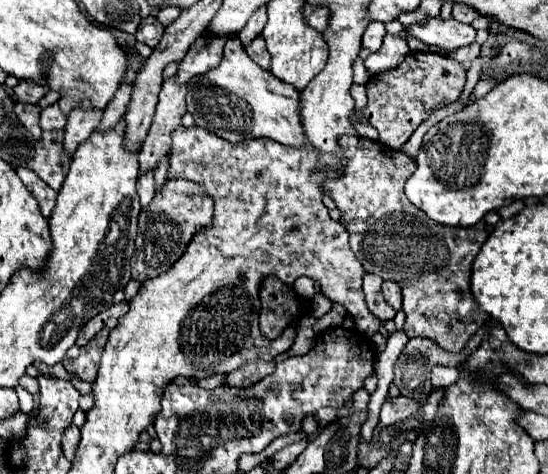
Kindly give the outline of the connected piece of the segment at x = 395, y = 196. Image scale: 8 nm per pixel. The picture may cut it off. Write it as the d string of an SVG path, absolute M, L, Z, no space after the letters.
M343 135L338 143L340 152L321 153L318 166L319 169L332 168L332 163L343 167L343 175L335 181L325 181L325 189L329 191L331 199L335 201L337 209L343 213L341 223L345 225L347 233L351 235L351 249L355 257L363 263L365 271L377 273L383 279L393 279L397 283L403 283L403 299L405 299L405 333L407 337L427 337L435 341L439 347L445 351L461 353L467 345L467 341L477 333L479 327L483 327L491 317L479 309L479 305L473 299L471 293L471 269L473 269L473 259L477 257L481 245L487 241L487 231L485 223L479 221L475 227L439 227L437 223L427 221L427 215L419 211L411 201L405 199L403 185L413 175L417 169L415 159L407 157L401 151L395 151L391 147L382 148L380 157L370 155L371 151L367 147L385 147L383 143L375 143L371 139L359 137L359 135Z

